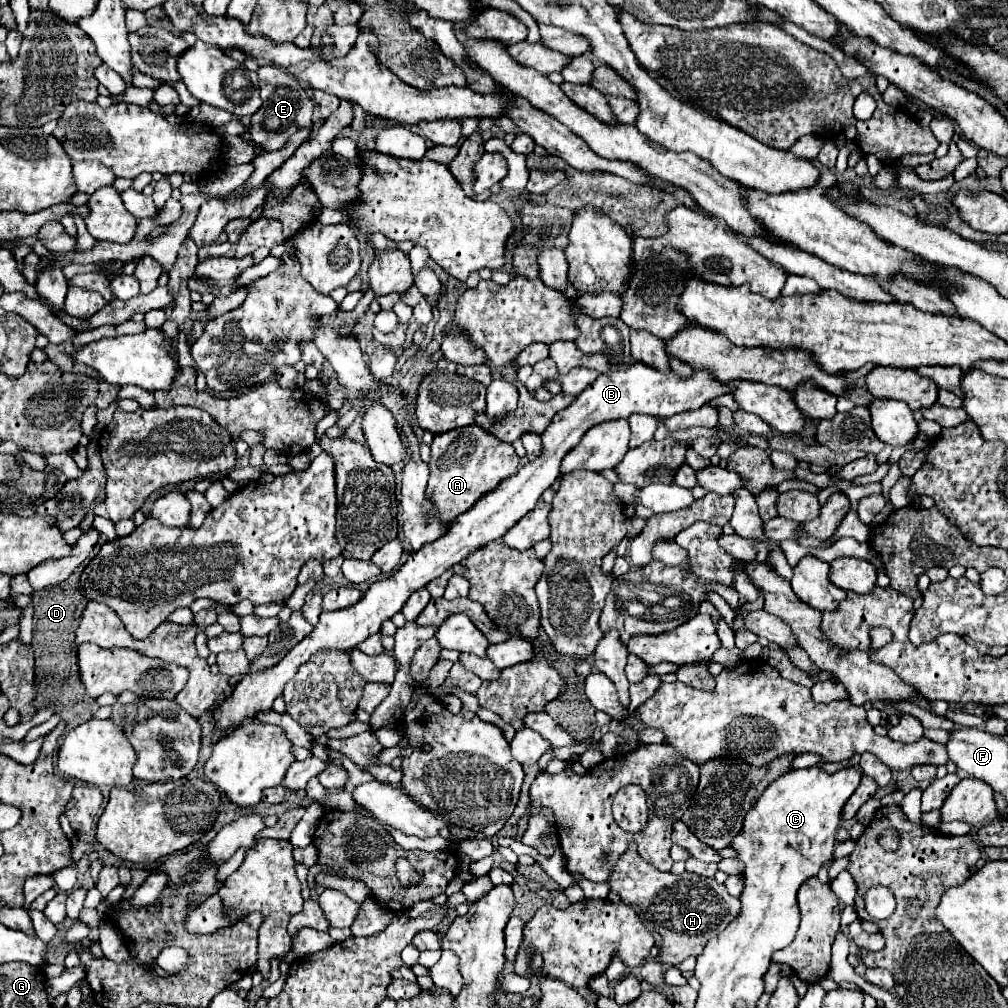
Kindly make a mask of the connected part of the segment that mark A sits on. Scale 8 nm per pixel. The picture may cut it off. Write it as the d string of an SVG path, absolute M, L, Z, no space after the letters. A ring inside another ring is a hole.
M469 425L435 435L431 443L429 469L431 475L425 495L435 509L435 517L443 523L449 523L461 515L461 511L467 511L481 495L485 495L485 491L497 487L501 479L515 475L519 469L519 457L511 443L497 439L479 425Z

